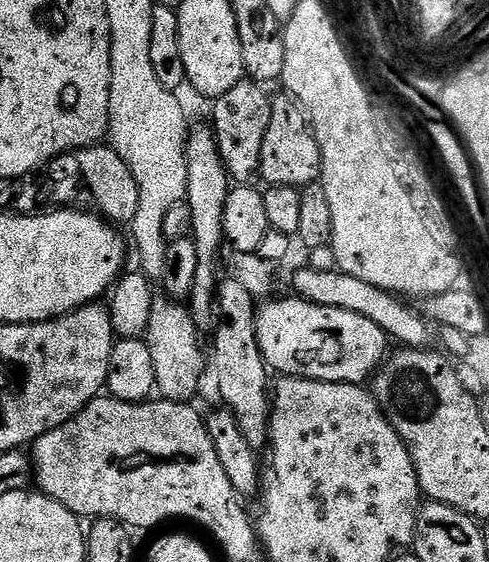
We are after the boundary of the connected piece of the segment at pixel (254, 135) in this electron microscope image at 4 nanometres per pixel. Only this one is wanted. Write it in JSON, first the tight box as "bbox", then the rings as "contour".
{"bbox":[213,77,272,185],"contour":[[[243,77],[228,93],[219,95],[213,100],[214,136],[218,142],[218,152],[226,166],[226,173],[238,185],[250,185],[259,178],[262,170],[262,150],[264,133],[268,133],[268,120],[272,117],[271,96],[266,95],[267,88]]]}

